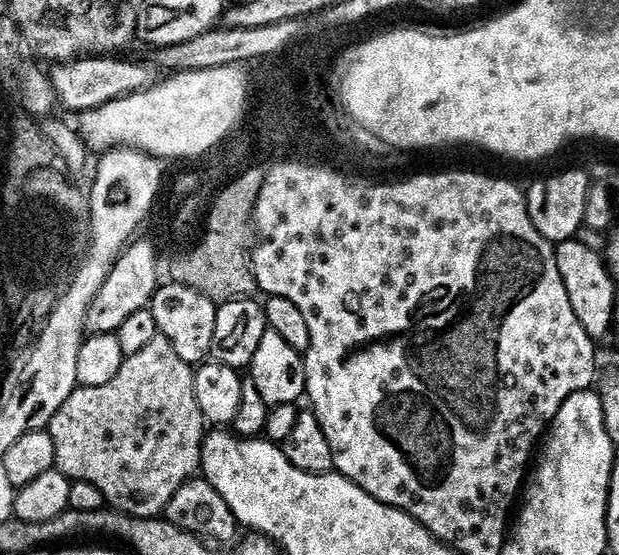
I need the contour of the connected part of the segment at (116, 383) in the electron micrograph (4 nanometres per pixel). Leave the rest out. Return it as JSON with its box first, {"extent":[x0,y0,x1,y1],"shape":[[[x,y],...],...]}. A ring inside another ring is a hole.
{"extent":[47,334,207,519],"shape":[[[160,334],[134,356],[126,356],[119,374],[103,386],[78,387],[59,406],[47,431],[55,442],[55,468],[70,481],[87,480],[103,493],[110,505],[120,511],[151,519],[168,509],[172,496],[181,485],[198,475],[201,447],[207,435],[207,421],[196,401],[194,365],[183,362]]]}

